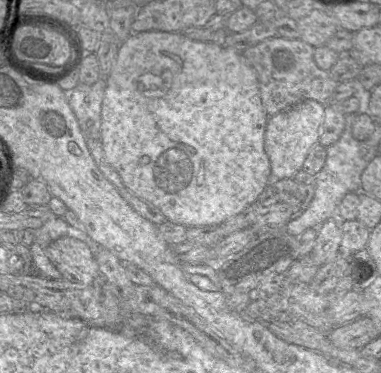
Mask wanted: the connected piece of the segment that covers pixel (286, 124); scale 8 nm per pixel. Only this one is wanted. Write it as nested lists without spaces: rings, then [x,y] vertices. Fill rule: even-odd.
[[[305,100],[269,117],[265,133],[265,152],[269,158],[272,180],[292,179],[302,166],[309,151],[319,143],[325,116],[325,105]]]

